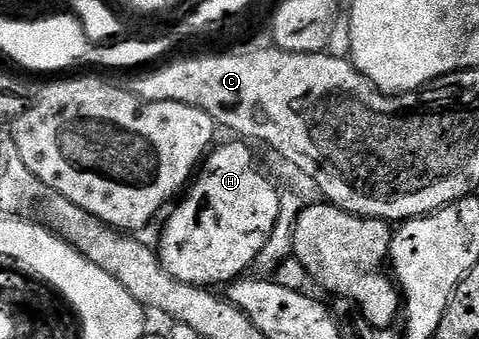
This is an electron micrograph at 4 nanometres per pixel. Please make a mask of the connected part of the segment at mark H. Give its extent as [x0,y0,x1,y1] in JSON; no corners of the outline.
[159,140,280,288]

